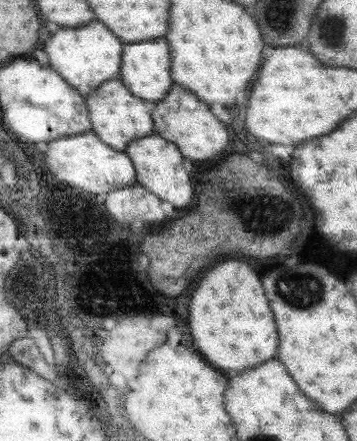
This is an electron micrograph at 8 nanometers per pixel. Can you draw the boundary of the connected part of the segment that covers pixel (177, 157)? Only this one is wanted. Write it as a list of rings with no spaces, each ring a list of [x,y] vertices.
[[[158,134],[133,139],[125,148],[125,153],[132,158],[136,168],[137,184],[146,187],[159,199],[169,201],[175,207],[187,207],[193,201],[193,187],[191,187],[191,175],[183,167],[183,156],[180,148]]]

